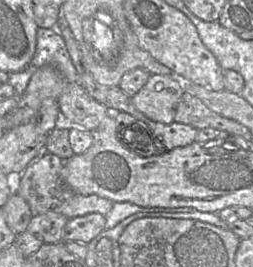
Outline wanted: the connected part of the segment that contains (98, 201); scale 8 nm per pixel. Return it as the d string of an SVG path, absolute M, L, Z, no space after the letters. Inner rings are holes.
M42 152L22 173L18 194L28 203L33 215L56 212L71 219L90 213L106 216L113 207L111 200L98 195L82 195L72 190L62 177L65 160L55 154Z

